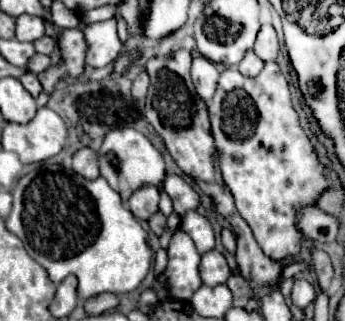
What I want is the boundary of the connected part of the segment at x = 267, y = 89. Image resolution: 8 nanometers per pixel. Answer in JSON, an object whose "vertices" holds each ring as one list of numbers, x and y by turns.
{"vertices":[[267,62,259,76,247,78,235,66,227,68,217,84,217,92,209,104,211,136,215,140,215,150,219,154,221,176,235,198,235,206,243,220,251,226,253,236,265,256,281,260,285,256,299,254,299,242,303,234,295,230,297,208,303,204,315,204,319,196,327,190,329,180,323,176,323,168,317,162,317,154,303,128,297,122,297,112,293,110,289,86,275,62]]}

